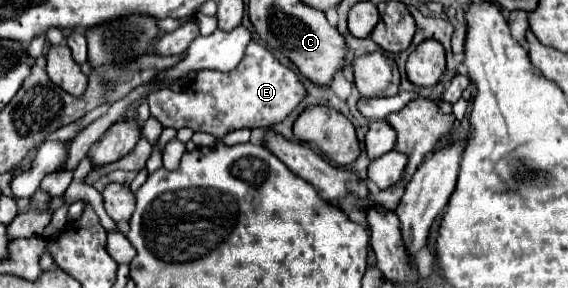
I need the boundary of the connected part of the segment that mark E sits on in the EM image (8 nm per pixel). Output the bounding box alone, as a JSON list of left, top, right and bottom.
[147,42,305,138]

